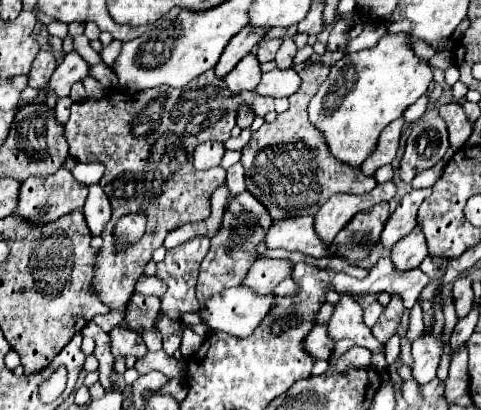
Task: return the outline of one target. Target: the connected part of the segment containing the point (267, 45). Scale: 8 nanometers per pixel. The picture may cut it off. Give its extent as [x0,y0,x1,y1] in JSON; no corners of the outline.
[257,39,283,63]

